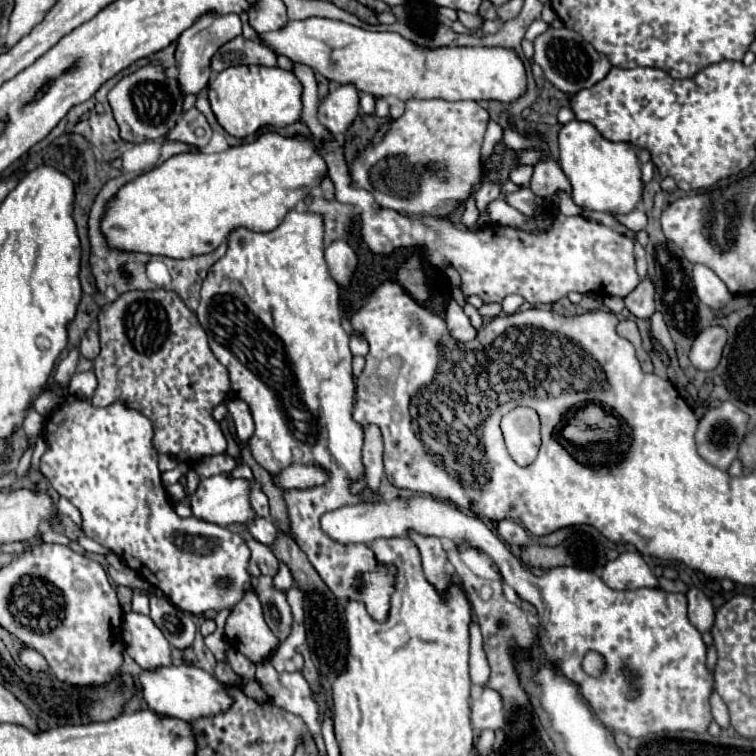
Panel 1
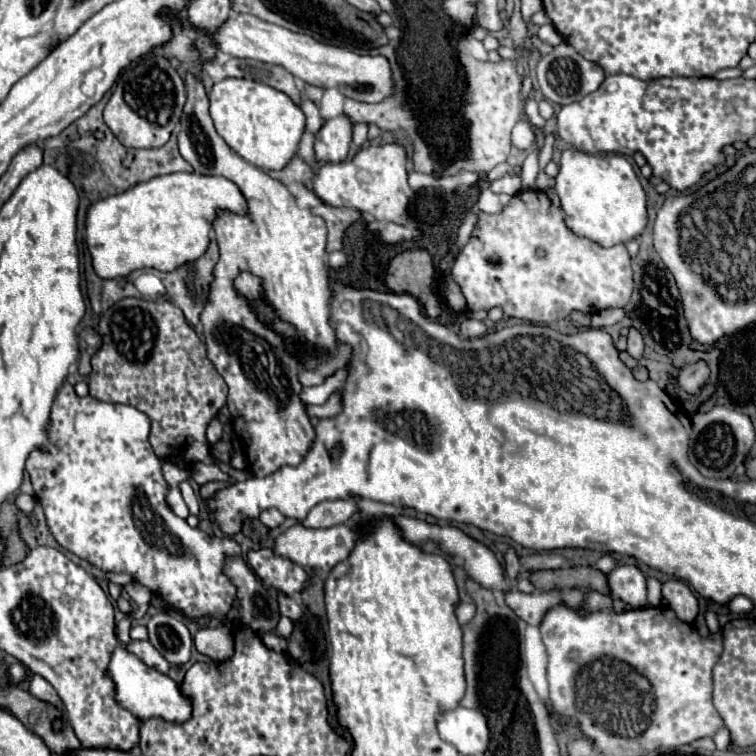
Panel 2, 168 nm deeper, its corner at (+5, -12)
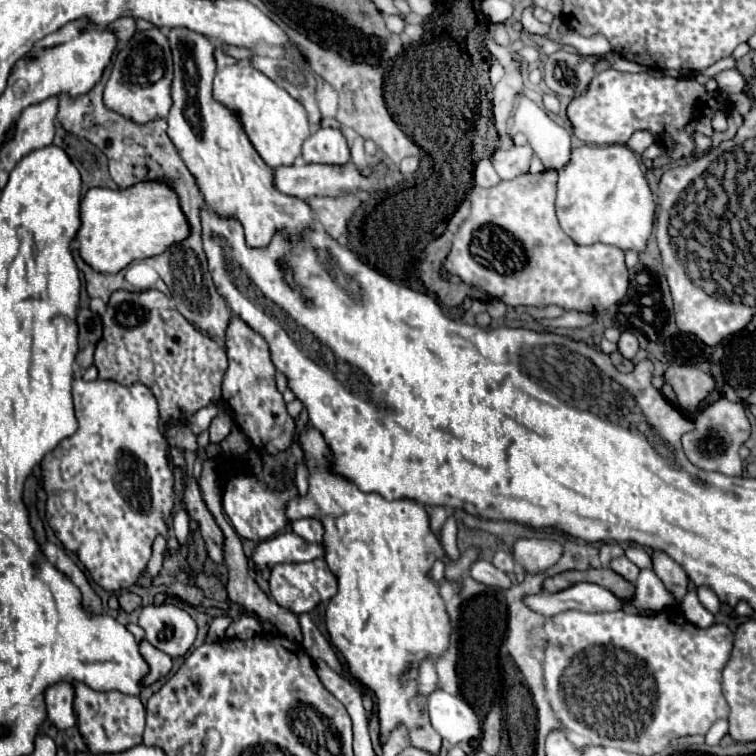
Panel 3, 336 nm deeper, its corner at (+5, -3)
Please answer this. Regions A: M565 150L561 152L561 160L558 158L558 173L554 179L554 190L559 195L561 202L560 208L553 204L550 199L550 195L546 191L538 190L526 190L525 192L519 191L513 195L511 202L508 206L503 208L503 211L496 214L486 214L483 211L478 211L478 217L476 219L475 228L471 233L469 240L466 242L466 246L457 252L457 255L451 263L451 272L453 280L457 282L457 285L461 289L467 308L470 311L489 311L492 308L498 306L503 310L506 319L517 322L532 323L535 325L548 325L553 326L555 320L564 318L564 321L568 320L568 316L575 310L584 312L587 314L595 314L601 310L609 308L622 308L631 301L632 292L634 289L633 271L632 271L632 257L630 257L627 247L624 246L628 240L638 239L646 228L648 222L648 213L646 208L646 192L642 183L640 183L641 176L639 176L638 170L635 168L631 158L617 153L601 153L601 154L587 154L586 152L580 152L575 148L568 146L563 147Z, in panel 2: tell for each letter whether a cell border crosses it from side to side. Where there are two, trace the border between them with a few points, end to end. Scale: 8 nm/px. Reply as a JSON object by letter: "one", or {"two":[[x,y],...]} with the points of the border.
{"A":{"two":[[561,208],[564,223],[576,234],[604,246],[615,243],[623,245]]}}

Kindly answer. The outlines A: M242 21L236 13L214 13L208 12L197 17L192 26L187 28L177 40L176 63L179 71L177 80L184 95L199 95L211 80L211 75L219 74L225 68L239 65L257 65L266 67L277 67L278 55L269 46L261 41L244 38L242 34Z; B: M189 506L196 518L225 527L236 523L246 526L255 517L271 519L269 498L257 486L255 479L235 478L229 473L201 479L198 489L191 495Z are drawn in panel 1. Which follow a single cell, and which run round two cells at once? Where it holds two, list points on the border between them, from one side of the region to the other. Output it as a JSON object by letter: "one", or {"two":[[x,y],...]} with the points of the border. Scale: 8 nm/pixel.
{"A":{"two":[[240,36],[233,37],[224,43],[211,56],[210,69],[212,73]]},"B":{"two":[[256,485],[250,491],[250,503],[257,516]]}}

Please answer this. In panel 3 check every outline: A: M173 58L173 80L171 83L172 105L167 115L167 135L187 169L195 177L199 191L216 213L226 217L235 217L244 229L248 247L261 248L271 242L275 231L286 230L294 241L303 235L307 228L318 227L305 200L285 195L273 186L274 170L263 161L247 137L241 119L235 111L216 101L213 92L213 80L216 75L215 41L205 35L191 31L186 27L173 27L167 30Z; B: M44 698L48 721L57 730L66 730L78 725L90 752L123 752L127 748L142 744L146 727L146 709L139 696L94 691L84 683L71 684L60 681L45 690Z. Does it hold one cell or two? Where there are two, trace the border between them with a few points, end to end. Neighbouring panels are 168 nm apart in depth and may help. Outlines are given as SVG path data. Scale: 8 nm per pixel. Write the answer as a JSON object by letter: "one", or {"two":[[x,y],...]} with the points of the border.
{"A":"one","B":{"two":[[74,684],[73,708],[77,717],[77,724]]}}

